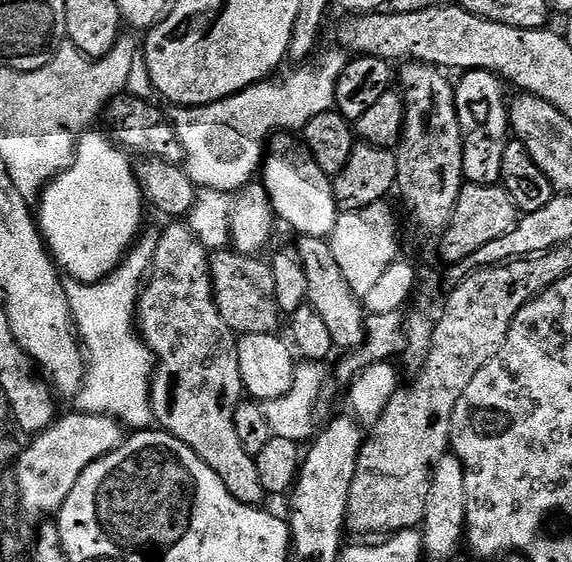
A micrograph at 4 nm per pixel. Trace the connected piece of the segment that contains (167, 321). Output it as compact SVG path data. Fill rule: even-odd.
M174 222L170 225L172 225L171 228L166 233L163 231L159 237L158 249L154 255L154 266L143 287L141 296L138 297L136 309L136 327L141 339L145 340L146 345L154 353L157 364L154 370L154 378L150 381L150 406L154 409L154 420L161 431L169 432L171 436L176 437L180 442L184 442L184 446L191 448L207 466L216 470L220 482L224 482L224 486L228 486L228 494L232 494L232 498L236 498L245 504L258 506L267 499L267 494L264 486L260 486L260 474L256 470L254 457L248 454L248 450L244 450L240 437L236 434L236 406L242 403L244 399L244 389L240 378L240 358L238 357L239 337L228 326L228 322L224 322L224 318L220 318L220 310L214 301L214 287L210 277L210 256L207 248L197 240L196 234L185 223Z

